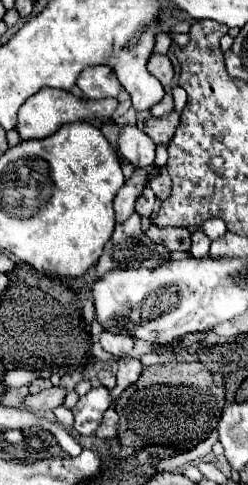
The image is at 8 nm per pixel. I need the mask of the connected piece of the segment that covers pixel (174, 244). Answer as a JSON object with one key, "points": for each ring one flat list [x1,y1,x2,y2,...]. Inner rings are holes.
{"points":[[155,224,149,226,149,230,145,232,149,240,167,246,169,250,177,250,177,252,189,252,191,246,191,232,187,228,159,228]]}

